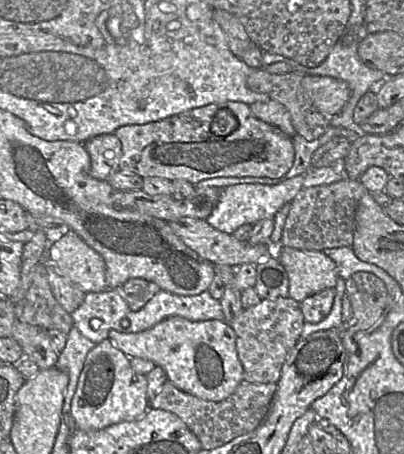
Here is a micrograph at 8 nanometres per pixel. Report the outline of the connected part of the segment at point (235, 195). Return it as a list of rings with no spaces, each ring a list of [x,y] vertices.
[[[305,174],[289,180],[283,180],[276,185],[264,184],[238,184],[223,188],[218,203],[206,221],[215,229],[227,233],[234,233],[245,224],[256,224],[267,218],[273,218],[275,213],[286,203],[290,203],[302,190]]]

